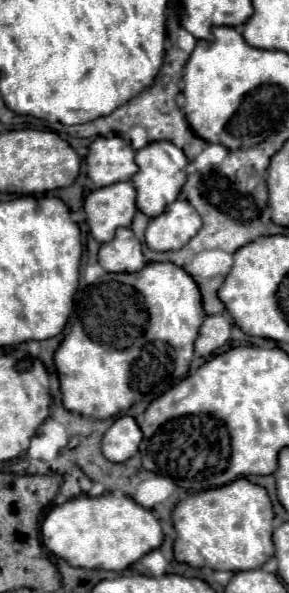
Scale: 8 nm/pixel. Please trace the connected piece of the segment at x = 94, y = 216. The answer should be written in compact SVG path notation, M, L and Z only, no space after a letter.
M130 182L98 188L84 200L90 234L102 244L110 242L118 228L130 226L136 214L136 190Z

